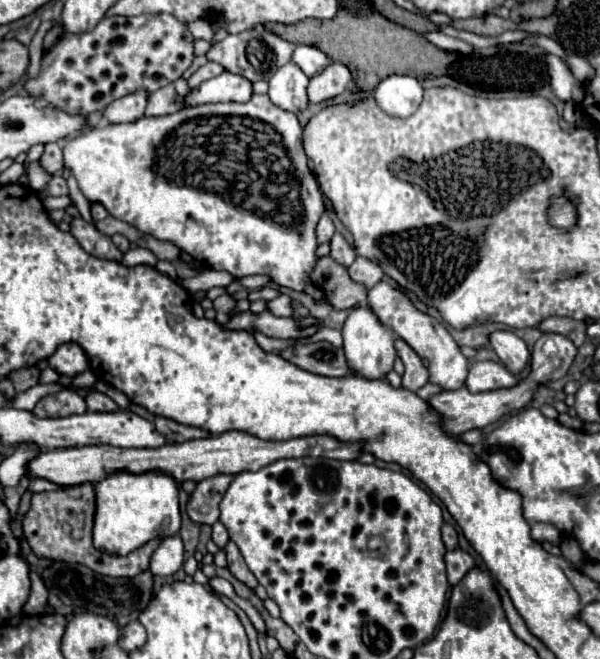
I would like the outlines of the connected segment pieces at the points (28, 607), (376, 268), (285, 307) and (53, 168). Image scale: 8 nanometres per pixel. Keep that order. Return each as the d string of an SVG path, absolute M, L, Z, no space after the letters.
M32 571L30 573L30 579L32 579L32 593L30 593L30 599L28 603L24 605L24 611L28 615L38 615L44 611L46 607L46 601L48 601L48 589L44 587L44 583L40 581L40 577Z
M356 257L356 261L348 267L348 275L352 277L352 281L362 283L366 289L372 289L372 285L376 285L384 277L382 267L364 257Z
M280 295L280 297L276 297L276 299L272 299L270 303L268 303L268 309L272 311L272 313L276 313L276 315L292 315L292 299L288 297L288 295Z
M46 143L44 145L44 153L40 157L40 165L44 167L46 173L54 175L56 171L60 171L64 167L64 161L62 161L62 149L58 143Z

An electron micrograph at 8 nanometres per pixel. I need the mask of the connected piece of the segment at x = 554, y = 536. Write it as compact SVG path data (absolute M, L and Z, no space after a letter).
M532 523L532 539L534 541L550 541L550 543L560 543L560 531L554 525L546 525L546 523Z

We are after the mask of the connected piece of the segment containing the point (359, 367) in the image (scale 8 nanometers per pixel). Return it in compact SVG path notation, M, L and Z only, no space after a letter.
M358 307L348 313L348 319L342 327L342 337L344 337L346 361L348 365L352 365L352 369L356 369L356 375L364 379L386 379L396 359L394 331L382 325L370 307Z

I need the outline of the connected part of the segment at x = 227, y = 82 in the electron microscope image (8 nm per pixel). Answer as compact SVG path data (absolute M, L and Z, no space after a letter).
M224 71L220 77L204 81L198 89L194 89L186 97L186 105L202 105L202 103L220 103L220 101L236 101L244 103L252 97L252 83L246 77Z

